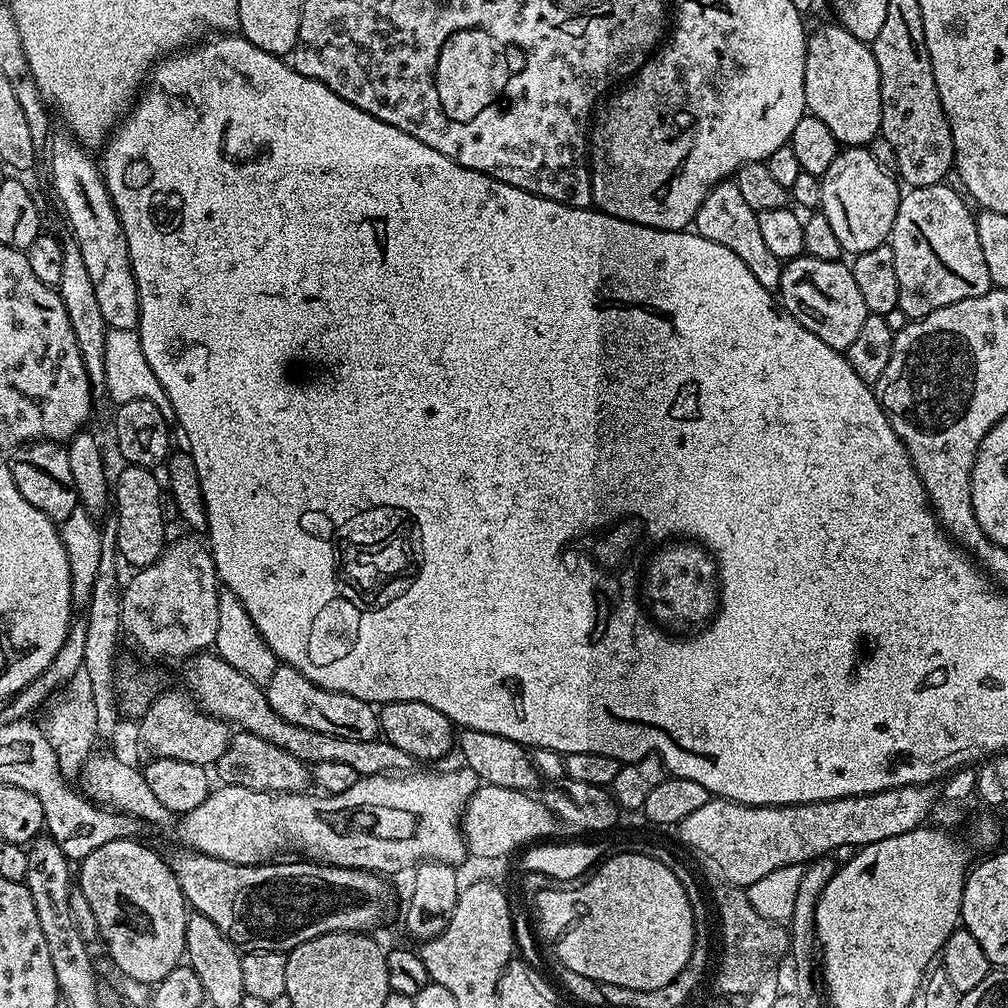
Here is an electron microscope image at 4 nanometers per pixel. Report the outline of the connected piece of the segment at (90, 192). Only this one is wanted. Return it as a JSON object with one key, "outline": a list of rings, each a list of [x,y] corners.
{"outline":[[[71,135],[56,136],[52,141],[52,192],[68,219],[67,231],[78,242],[90,282],[94,285],[94,295],[106,318],[109,328],[134,332],[140,326],[138,306],[138,286],[134,282],[134,270],[130,262],[130,250],[120,219],[112,205],[108,187],[104,185],[101,169],[91,160],[83,144]]]}

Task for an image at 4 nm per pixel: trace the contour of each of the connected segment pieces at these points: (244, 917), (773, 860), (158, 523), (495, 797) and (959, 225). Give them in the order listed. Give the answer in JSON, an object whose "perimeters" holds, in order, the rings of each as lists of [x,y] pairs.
{"perimeters":[[[[179,850],[180,852],[167,853],[166,859],[168,865],[172,868],[174,878],[178,878],[178,886],[182,890],[185,901],[194,912],[206,914],[206,918],[210,918],[210,922],[214,922],[214,926],[218,926],[218,930],[222,930],[224,937],[231,944],[236,945],[241,950],[278,950],[279,952],[291,952],[293,948],[297,948],[302,942],[306,942],[310,938],[318,938],[322,934],[330,934],[331,932],[364,932],[372,930],[376,923],[383,918],[388,912],[388,907],[392,904],[392,888],[387,884],[383,875],[375,872],[364,872],[360,868],[338,868],[334,864],[326,864],[323,862],[304,862],[308,864],[276,864],[280,862],[265,862],[263,864],[235,864],[234,862],[226,862],[222,858],[214,858],[207,856],[201,852],[193,852],[191,850]]],[[[911,784],[865,796],[786,806],[754,806],[710,798],[706,806],[679,823],[678,831],[681,842],[717,876],[717,881],[747,890],[758,878],[766,878],[782,866],[804,866],[807,860],[816,860],[835,848],[855,850],[921,827],[937,803],[934,789]]],[[[121,467],[121,472],[114,476],[114,519],[118,538],[115,551],[119,559],[133,564],[139,570],[150,566],[166,547],[164,540],[164,504],[160,501],[162,484],[156,481],[157,473],[150,468]]],[[[481,783],[460,817],[460,830],[464,834],[468,856],[477,856],[480,860],[500,860],[511,852],[519,853],[533,842],[544,842],[555,837],[558,829],[556,815],[534,797],[527,792],[519,792],[517,788]]],[[[945,182],[934,186],[908,188],[900,197],[890,243],[894,250],[894,270],[898,273],[896,306],[905,311],[909,321],[920,320],[942,306],[950,306],[966,298],[978,298],[994,288],[990,270],[986,270],[982,245],[978,243],[978,226],[973,209],[968,209],[969,201],[963,195],[960,197],[950,185],[951,183]]]]}

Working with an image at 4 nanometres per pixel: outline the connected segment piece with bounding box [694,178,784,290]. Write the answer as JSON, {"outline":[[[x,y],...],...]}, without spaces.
{"outline":[[[735,179],[721,180],[706,194],[702,206],[698,206],[696,211],[694,231],[702,238],[710,238],[710,242],[718,242],[718,246],[734,250],[734,254],[742,258],[746,270],[750,270],[750,274],[754,274],[754,278],[758,278],[758,282],[762,282],[764,288],[779,289],[784,264],[778,258],[774,258],[773,252],[767,248],[758,226],[756,211],[742,198]]]}

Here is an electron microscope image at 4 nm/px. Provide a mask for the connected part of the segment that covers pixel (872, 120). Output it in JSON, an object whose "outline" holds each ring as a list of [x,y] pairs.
{"outline":[[[832,22],[829,28],[820,28],[816,33],[807,37],[808,49],[806,50],[806,62],[804,63],[804,103],[807,111],[811,115],[816,116],[822,122],[826,122],[826,126],[830,126],[830,134],[834,134],[834,138],[844,146],[867,146],[880,135],[880,119],[882,118],[882,94],[880,93],[880,75],[878,74],[878,62],[874,58],[871,47],[867,43],[854,38],[853,34],[847,32],[846,29],[840,27],[836,22]]]}

